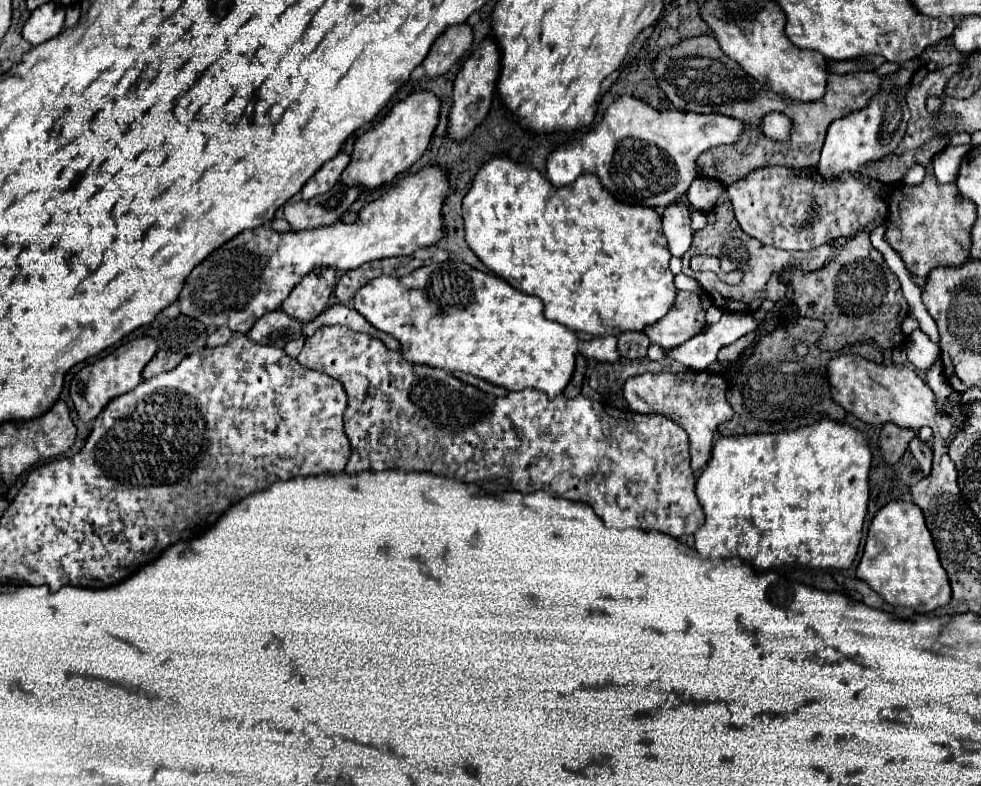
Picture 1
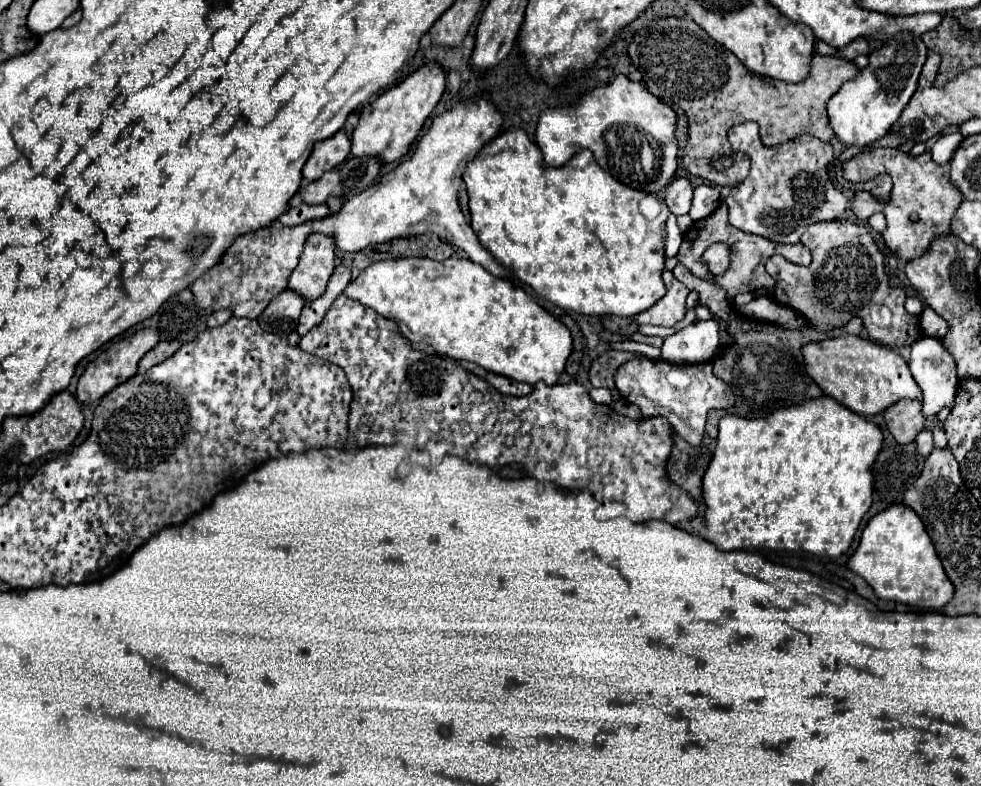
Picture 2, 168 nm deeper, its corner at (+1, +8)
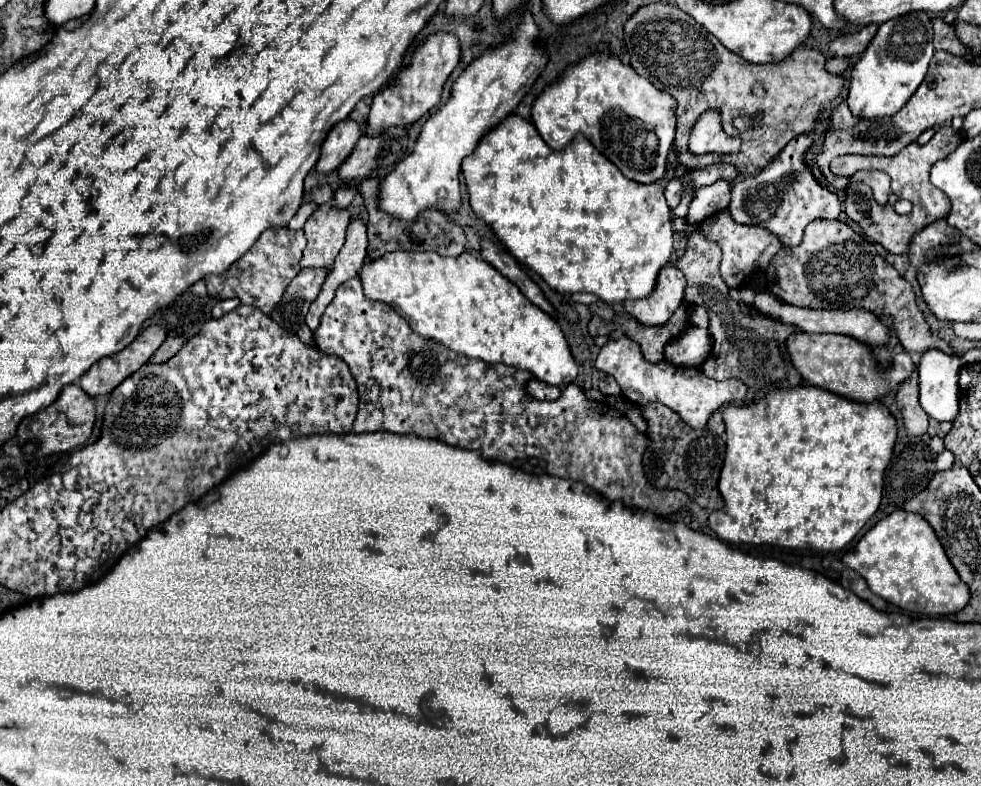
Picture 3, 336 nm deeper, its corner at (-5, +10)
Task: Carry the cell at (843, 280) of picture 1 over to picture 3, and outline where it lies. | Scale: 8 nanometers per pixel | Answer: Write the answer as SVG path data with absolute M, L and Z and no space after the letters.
M812 221L806 227L802 245L796 249L782 247L766 269L768 291L780 301L808 309L868 309L878 317L892 321L892 329L906 351L926 353L938 349L954 355L952 347L932 337L924 315L916 307L910 283L898 275L898 271L886 263L860 233L840 221Z

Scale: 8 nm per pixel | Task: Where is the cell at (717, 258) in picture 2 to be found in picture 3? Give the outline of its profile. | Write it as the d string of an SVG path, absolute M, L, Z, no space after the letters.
M694 227L688 235L686 253L674 261L674 267L678 267L688 279L686 301L700 305L708 311L708 331L714 339L714 347L710 351L710 357L706 357L702 365L702 373L706 373L706 377L738 377L740 381L744 381L748 387L746 403L758 401L770 391L770 387L792 389L802 385L802 377L792 367L784 345L780 347L778 343L786 341L786 337L796 333L798 329L794 325L772 321L752 305L740 305L732 301L728 295L728 285L722 281L718 271L720 257L722 255L718 245L704 237L698 227Z

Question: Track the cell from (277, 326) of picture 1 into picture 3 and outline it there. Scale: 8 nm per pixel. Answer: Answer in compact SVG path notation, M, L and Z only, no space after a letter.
M302 269L294 277L294 281L290 281L288 289L282 295L282 301L274 307L270 317L286 331L296 333L298 327L304 325L308 307L318 297L326 277L328 277L326 269Z

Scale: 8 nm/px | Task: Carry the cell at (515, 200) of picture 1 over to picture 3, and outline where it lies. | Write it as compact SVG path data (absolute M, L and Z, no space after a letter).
M512 113L510 117L506 117L506 121L498 123L496 129L490 129L490 133L486 133L482 137L476 151L462 161L462 173L464 173L466 185L468 185L470 205L476 211L476 215L482 217L492 227L492 231L498 235L498 239L510 249L510 253L520 263L534 269L550 287L554 287L560 293L588 291L588 293L596 293L606 303L624 303L628 299L644 299L654 291L658 271L668 263L668 259L672 255L672 217L670 217L672 209L664 201L664 187L660 183L644 185L644 183L636 183L636 181L626 179L618 171L618 167L612 165L602 153L598 153L594 149L594 145L584 135L574 137L574 141L570 145L566 145L566 149L554 151L544 143L544 139L538 135L538 131L534 129L532 123L528 123L520 115Z

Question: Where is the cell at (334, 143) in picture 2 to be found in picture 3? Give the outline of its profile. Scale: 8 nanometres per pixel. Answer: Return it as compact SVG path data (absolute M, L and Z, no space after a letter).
M344 119L334 125L322 143L322 155L316 163L316 171L330 173L338 169L338 165L342 165L342 161L346 161L346 157L352 153L360 135L362 127L352 119Z

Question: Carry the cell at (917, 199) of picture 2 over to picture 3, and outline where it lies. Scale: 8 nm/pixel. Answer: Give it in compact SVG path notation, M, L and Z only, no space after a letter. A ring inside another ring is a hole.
M940 127L934 137L926 143L926 145L918 145L916 141L910 143L906 149L902 149L898 155L894 157L874 157L874 155L844 155L838 157L830 163L830 171L836 175L844 175L846 179L852 179L852 175L860 169L878 169L878 171L886 171L892 179L892 195L888 199L886 205L878 205L872 197L872 189L868 189L868 185L848 185L844 189L844 199L842 199L842 207L846 211L846 215L858 223L862 227L862 231L872 237L876 243L880 243L888 253L894 255L902 255L908 251L908 243L910 237L914 233L918 233L922 227L930 225L932 221L936 221L938 217L946 217L950 211L950 201L948 197L936 189L928 175L930 175L930 167L940 161L946 159L956 147L958 143L962 143L962 135L958 131L954 131L952 127ZM896 199L908 199L914 207L908 215L898 215L894 211L894 201Z

